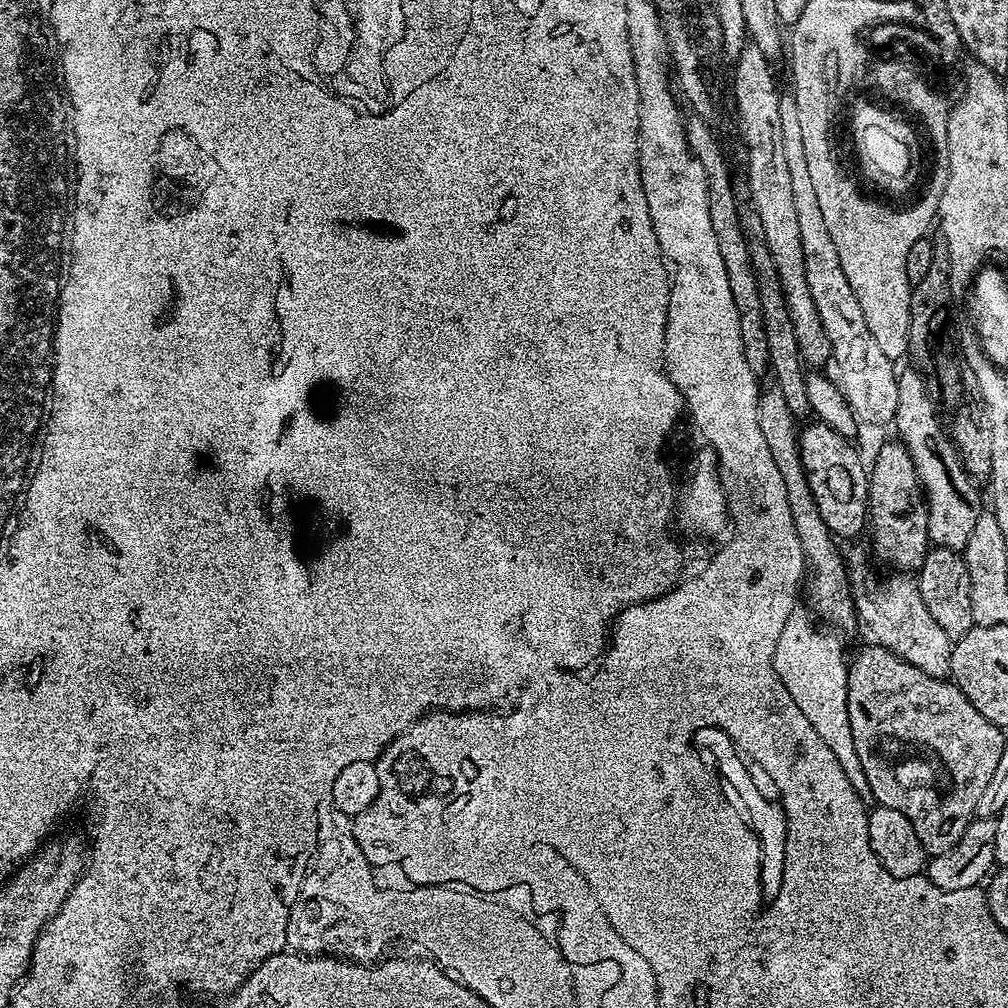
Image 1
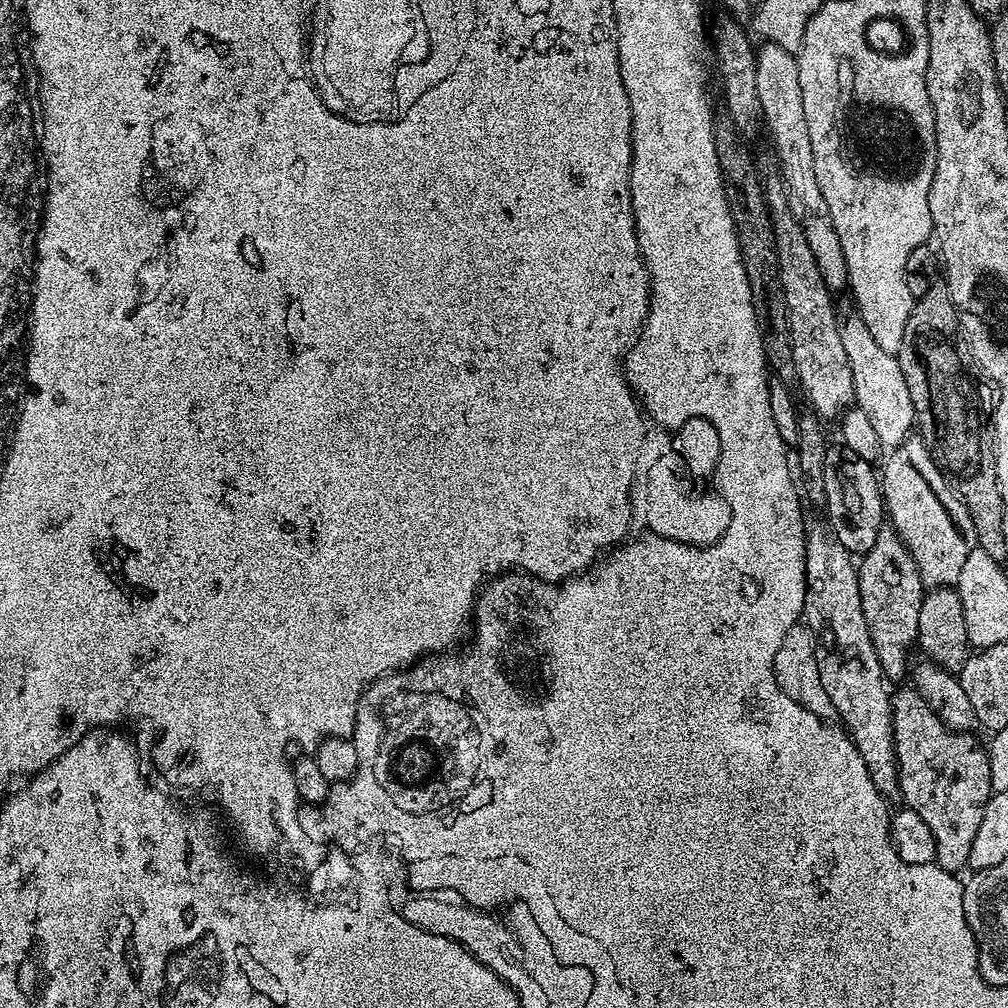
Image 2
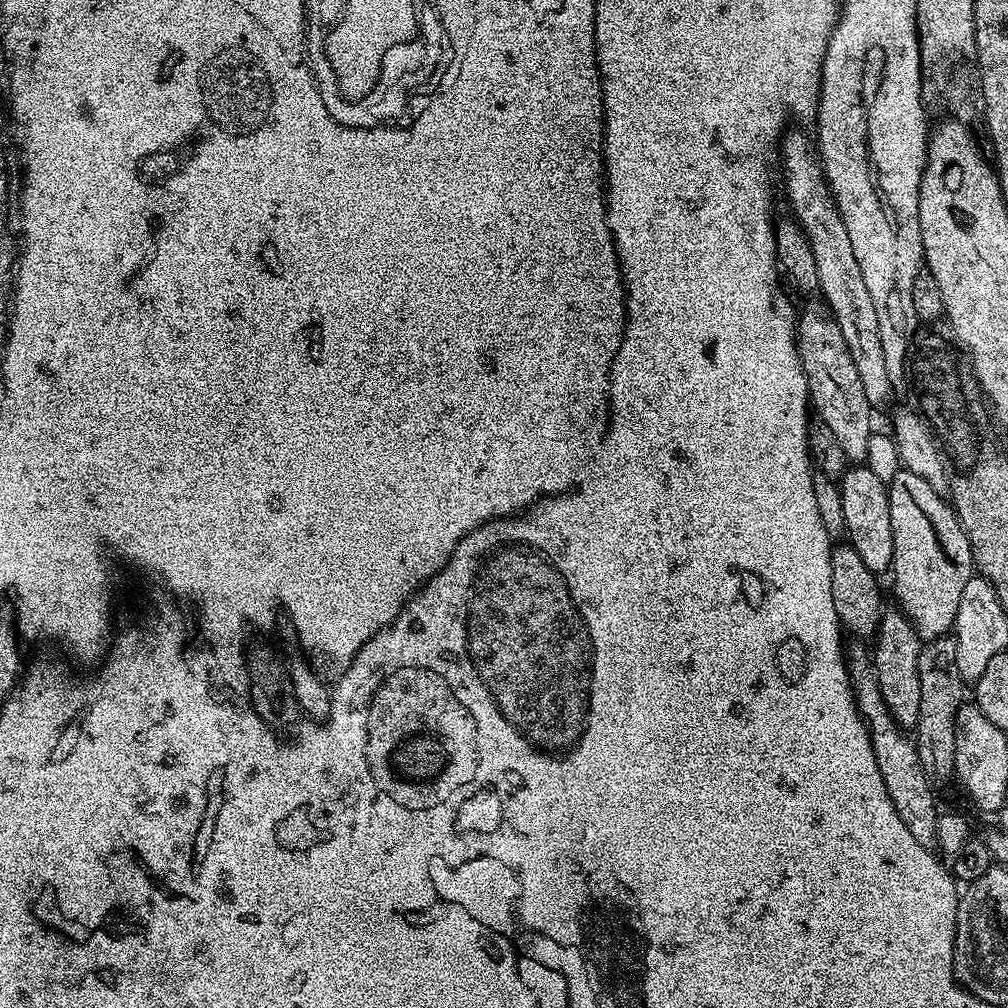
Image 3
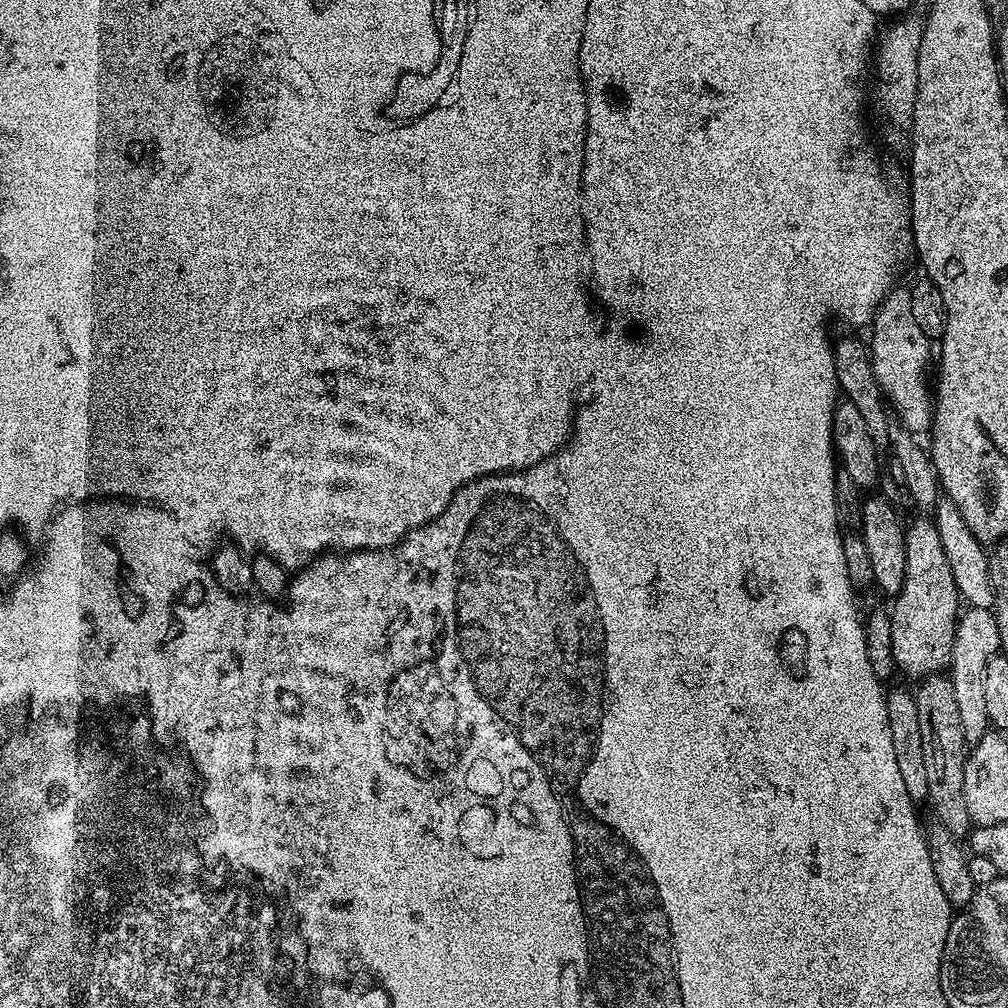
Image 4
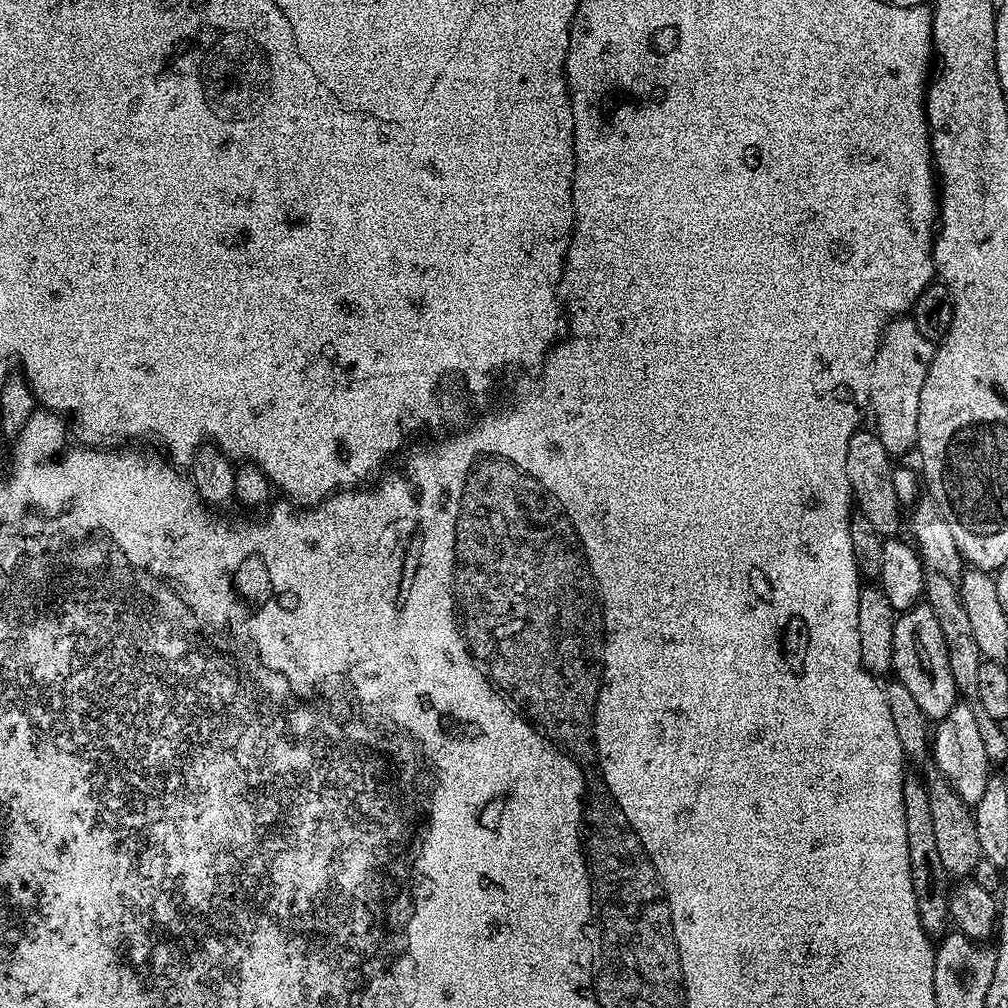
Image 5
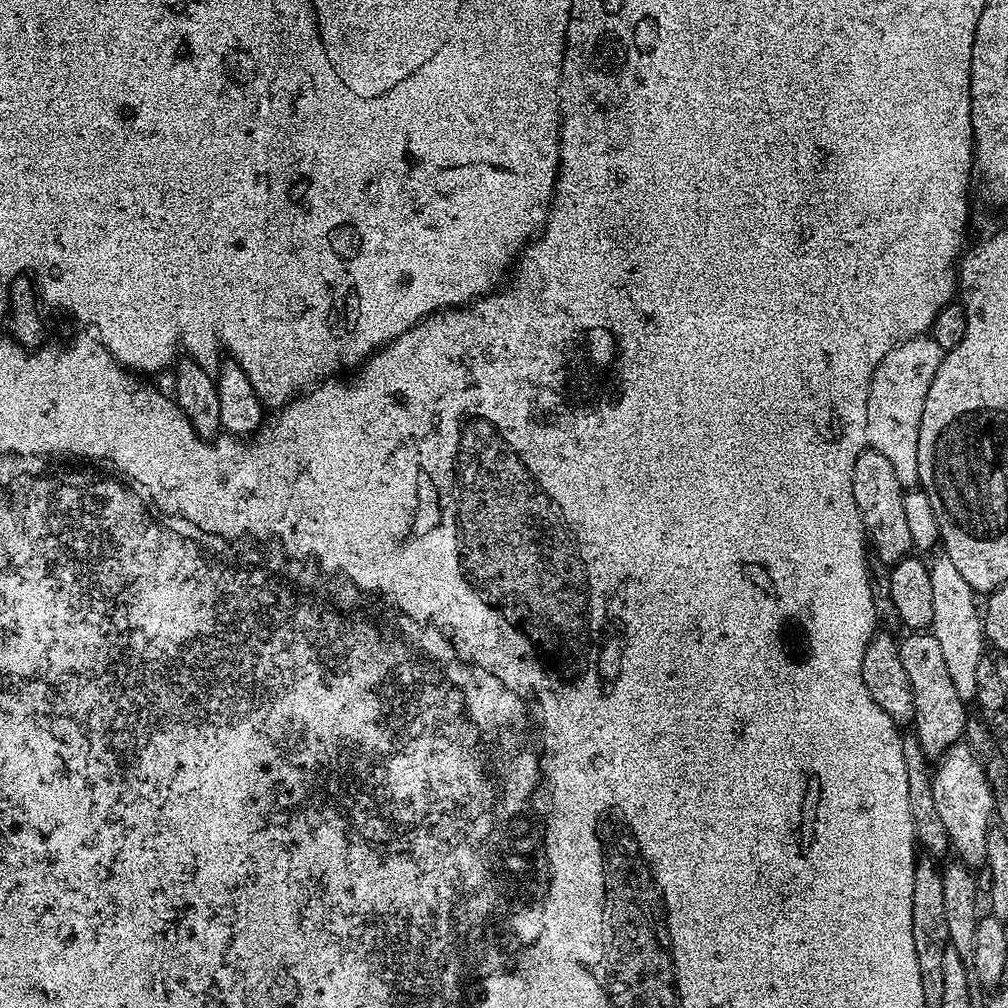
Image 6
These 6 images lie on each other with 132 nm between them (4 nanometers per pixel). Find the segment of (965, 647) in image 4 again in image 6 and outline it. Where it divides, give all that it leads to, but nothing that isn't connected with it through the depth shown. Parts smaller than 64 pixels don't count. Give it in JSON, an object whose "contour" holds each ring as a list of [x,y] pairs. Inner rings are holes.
{"contour":[[[967,743],[950,746],[950,750],[935,761],[932,780],[935,805],[947,828],[951,849],[957,854],[955,857],[965,867],[979,869],[986,862],[987,837],[992,831],[995,815],[994,794],[981,757]]]}

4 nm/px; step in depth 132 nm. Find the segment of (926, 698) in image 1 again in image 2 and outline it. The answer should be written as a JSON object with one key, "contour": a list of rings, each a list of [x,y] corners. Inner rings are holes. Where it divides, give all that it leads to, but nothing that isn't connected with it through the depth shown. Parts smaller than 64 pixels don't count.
{"contour":[[[911,686],[895,689],[892,697],[892,729],[903,803],[912,808],[914,814],[918,814],[918,818],[922,818],[922,822],[926,822],[928,829],[934,834],[935,863],[947,872],[963,873],[968,868],[970,846],[974,846],[974,834],[978,834],[978,826],[982,823],[982,810],[986,810],[986,802],[993,794],[988,749],[983,743],[979,744],[975,740],[975,735],[956,732],[946,727],[938,718],[938,714],[934,714],[934,710],[926,706],[924,699]]]}

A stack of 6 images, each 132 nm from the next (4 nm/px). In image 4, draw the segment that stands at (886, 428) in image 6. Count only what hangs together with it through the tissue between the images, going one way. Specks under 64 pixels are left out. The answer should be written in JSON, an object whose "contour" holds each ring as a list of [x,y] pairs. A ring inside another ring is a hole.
{"contour":[[[902,286],[893,287],[892,291],[888,293],[887,296],[884,297],[883,302],[880,304],[879,308],[876,310],[876,315],[874,319],[871,321],[870,329],[872,328],[872,342],[870,341],[870,353],[872,359],[873,366],[873,374],[875,374],[877,378],[877,382],[880,385],[880,391],[882,391],[883,395],[887,397],[890,401],[891,411],[894,413],[896,411],[896,416],[899,423],[905,428],[907,432],[913,434],[921,434],[920,432],[927,433],[932,426],[932,410],[934,407],[933,401],[930,399],[930,384],[924,381],[924,375],[928,372],[928,347],[930,347],[930,341],[926,334],[922,334],[921,328],[914,323],[914,314],[910,310],[910,294],[908,293],[908,288]]]}

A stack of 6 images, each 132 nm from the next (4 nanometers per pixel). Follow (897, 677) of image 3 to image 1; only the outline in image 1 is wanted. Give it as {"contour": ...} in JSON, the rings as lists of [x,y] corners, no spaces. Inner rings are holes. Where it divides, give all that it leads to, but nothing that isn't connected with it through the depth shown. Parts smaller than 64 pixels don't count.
{"contour":[[[893,438],[889,444],[882,445],[876,452],[876,461],[873,464],[871,461],[868,518],[870,532],[872,528],[872,544],[876,547],[875,559],[889,564],[889,569],[905,574],[919,570],[930,547],[928,506],[914,462],[899,439]]]}

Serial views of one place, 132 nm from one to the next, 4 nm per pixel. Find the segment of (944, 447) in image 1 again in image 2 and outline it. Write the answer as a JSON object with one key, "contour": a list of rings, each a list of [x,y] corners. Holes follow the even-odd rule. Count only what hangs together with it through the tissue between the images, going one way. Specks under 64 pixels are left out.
{"contour":[[[913,434],[900,447],[891,449],[883,464],[882,491],[887,519],[910,550],[925,589],[955,586],[966,558],[978,547],[970,510],[966,510],[919,435]]]}

